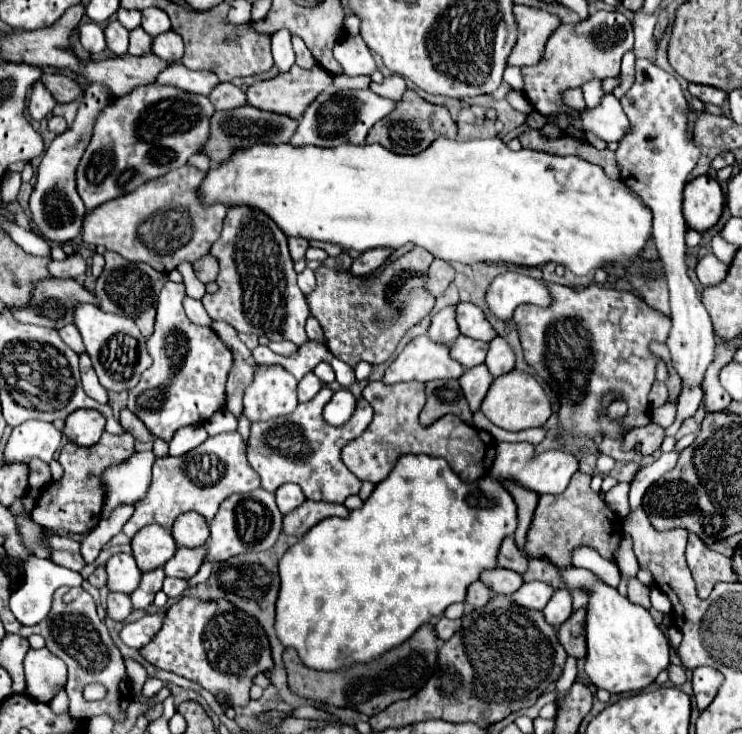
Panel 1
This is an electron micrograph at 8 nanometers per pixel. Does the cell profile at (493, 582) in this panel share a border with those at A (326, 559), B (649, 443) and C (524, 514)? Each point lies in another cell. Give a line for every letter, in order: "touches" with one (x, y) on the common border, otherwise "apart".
A: touches (484, 570)
B: apart
C: apart

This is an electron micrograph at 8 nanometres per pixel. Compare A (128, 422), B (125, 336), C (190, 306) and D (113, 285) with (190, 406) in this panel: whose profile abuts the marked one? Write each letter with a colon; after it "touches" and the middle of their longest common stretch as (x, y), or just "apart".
A: touches (141, 420)
B: touches (147, 367)
C: touches (189, 317)
D: touches (156, 308)

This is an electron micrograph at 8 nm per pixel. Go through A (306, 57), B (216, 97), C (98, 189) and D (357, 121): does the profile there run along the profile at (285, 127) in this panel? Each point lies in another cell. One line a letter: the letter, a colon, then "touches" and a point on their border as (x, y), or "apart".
A: apart
B: touches (230, 108)
C: touches (208, 132)
D: touches (294, 132)

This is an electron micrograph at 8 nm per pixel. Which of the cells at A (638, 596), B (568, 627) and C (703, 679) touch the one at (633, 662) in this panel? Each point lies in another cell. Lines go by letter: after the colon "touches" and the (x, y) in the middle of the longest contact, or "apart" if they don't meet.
A: touches (636, 603)
B: touches (584, 632)
C: apart

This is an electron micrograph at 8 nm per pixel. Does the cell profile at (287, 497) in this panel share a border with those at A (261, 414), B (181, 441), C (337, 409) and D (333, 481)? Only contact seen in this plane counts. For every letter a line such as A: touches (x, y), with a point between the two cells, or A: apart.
A: apart
B: apart
C: apart
D: touches (298, 487)

